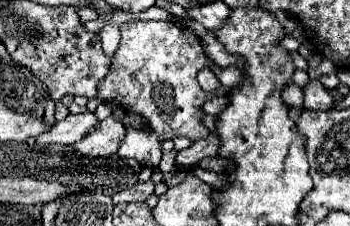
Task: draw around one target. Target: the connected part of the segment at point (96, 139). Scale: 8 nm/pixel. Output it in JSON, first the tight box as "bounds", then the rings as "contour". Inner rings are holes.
{"bounds":[72,117,124,157],"contour":[[[112,117],[100,121],[90,133],[84,135],[78,143],[72,145],[74,153],[80,157],[110,157],[118,151],[118,145],[124,137],[124,125]]]}

